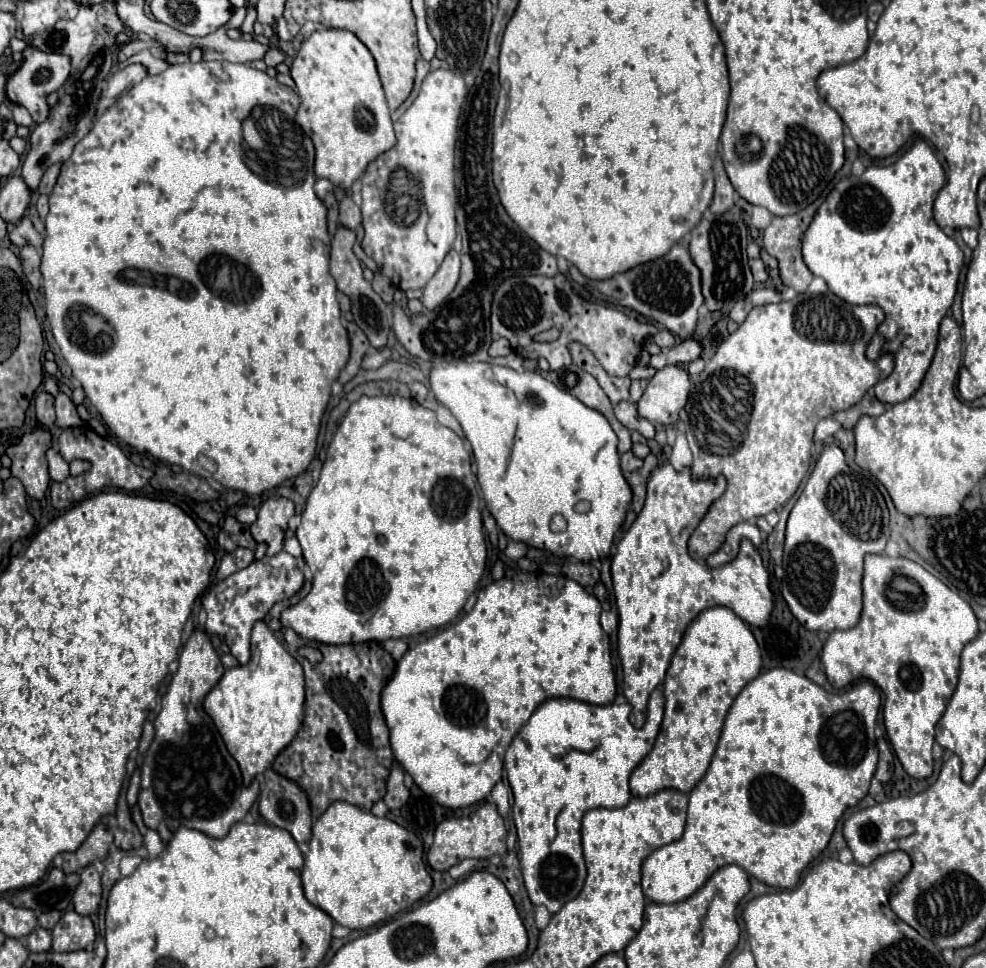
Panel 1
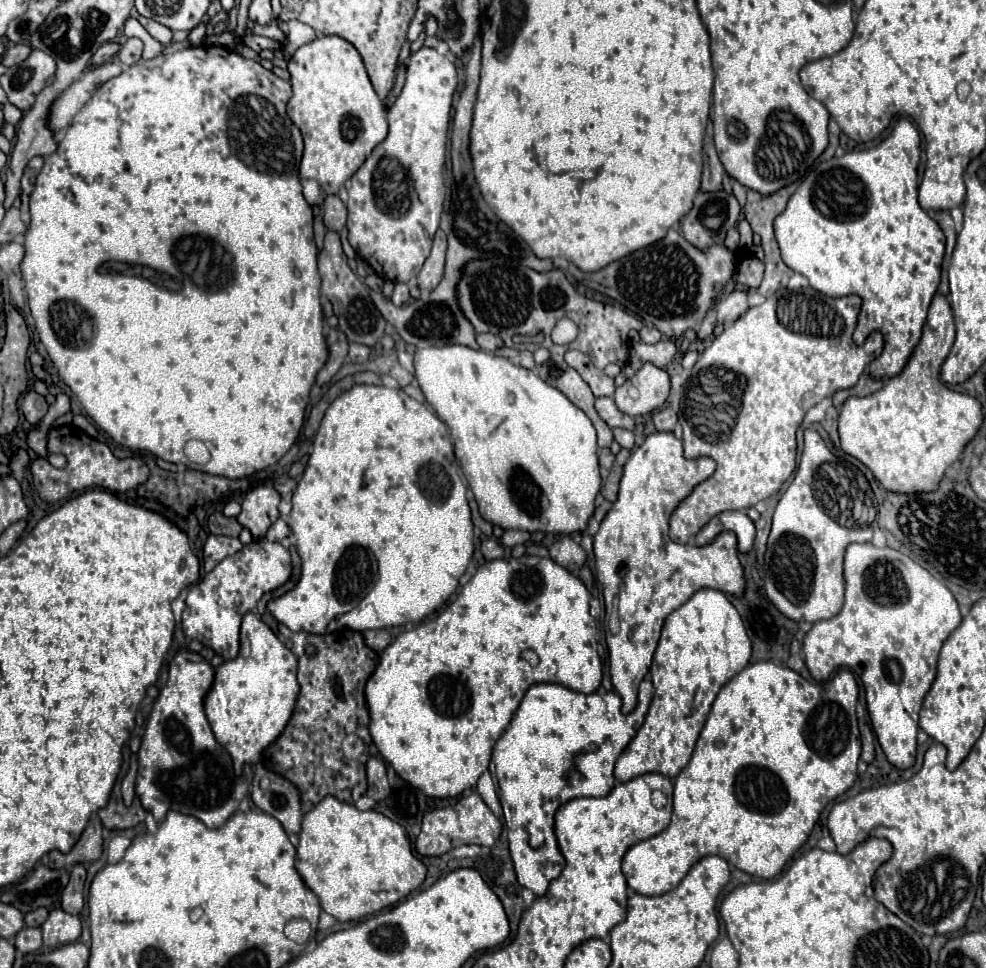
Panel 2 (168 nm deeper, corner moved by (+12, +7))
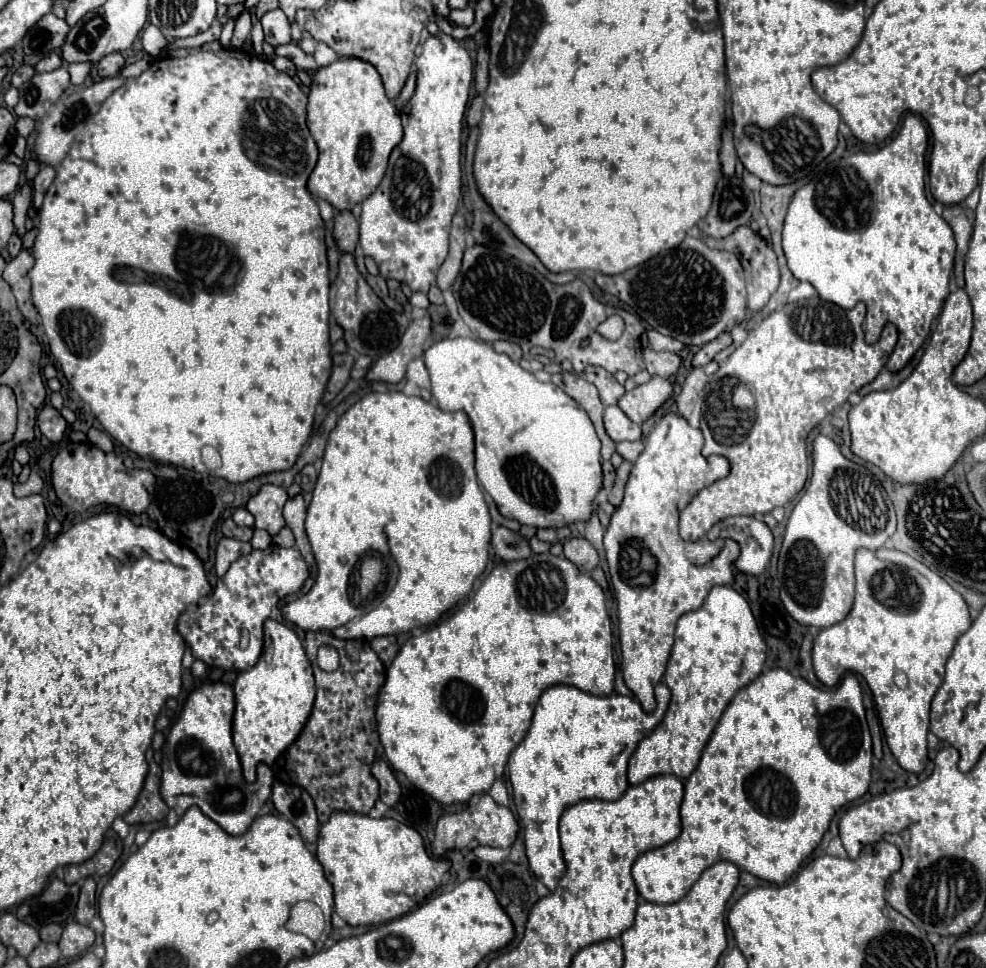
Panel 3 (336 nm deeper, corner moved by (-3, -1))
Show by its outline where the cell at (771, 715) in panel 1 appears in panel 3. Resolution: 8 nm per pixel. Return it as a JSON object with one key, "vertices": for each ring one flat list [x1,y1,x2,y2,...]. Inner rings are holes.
{"vertices":[[771,669,741,689,723,711,697,769,685,779,681,835,663,847,645,851,633,863,637,891,651,903,675,903,717,861,731,861,769,883,787,883,821,843,833,813,859,799,869,783,871,735,855,675,847,675,841,685,823,691,785,669]]}

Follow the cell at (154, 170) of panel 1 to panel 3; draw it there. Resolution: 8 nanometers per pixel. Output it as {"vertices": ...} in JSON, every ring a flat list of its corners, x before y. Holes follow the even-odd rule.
{"vertices":[[191,49,191,53,181,59,163,57,153,61,147,71,143,71,135,79,129,79,123,87,111,93,99,107,99,111,87,121,85,129,81,131,81,137,77,135,73,139,67,157,57,167,55,181,51,183,43,207,39,211,39,229,33,245,35,265,29,271,31,299,41,315,41,323,49,339,49,349,59,361,71,387,91,407,93,415,99,419,99,423,105,427,112,439,140,457,153,457,155,461,175,467,181,466,198,473,208,472,215,476,217,474,229,483,245,483,265,473,291,469,311,433,315,407,321,401,325,383,331,375,331,343,327,325,329,277,325,225,319,217,319,207,315,199,307,191,307,177,311,175,317,163,317,145,307,125,305,129,301,129,297,121,303,119,305,105,307,95,301,91,301,87,287,73,277,71,267,61,247,55,241,49],[277,99,281,101,281,105,287,105,285,111,269,109,269,103,275,103],[243,111,251,111,253,117,253,125,247,131,247,147,243,147],[183,233,207,235,207,247,221,251,213,251,213,255,217,257,213,261,221,265,195,267,197,277,187,277,187,283,185,275,181,275,175,267,175,251]]}

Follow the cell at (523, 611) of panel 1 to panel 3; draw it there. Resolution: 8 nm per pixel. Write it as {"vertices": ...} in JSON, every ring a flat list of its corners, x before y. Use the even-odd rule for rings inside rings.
{"vertices":[[541,553,541,555,531,555,527,559,521,559,521,561,503,561,487,575,487,579,483,581,479,591,467,603,463,603,451,617,437,623,435,627,425,629,419,637,407,639,405,645,399,649,397,657,393,659,391,667,387,669,385,685,381,687,377,697,375,713,379,739,383,743,383,749,385,749,385,755,389,759,391,767,395,771,403,773,417,789,421,789,423,793,431,795,435,801,445,803,445,805,465,803,475,793,487,793,491,789,493,781,503,775,503,769,507,765,511,751,523,741,523,737,531,725,533,709,535,709,539,695,547,687,557,685,557,683,565,683,565,685,579,687,581,691,587,691,591,695,611,695,614,690,615,673,611,621,607,615,603,589,593,581,593,577,579,571,563,555,557,557,551,553]]}

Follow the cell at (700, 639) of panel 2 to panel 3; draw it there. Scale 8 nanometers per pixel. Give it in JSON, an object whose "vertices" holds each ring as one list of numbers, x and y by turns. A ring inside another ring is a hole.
{"vertices":[[729,585,713,587,699,609,681,615,663,678,671,689,671,703,663,721,633,751,627,771,629,783,639,785,663,773,673,773,681,779,691,775,729,701,761,673,765,651,767,647,749,603]]}

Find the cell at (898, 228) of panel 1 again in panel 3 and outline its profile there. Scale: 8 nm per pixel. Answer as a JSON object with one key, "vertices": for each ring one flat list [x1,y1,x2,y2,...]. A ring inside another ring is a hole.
{"vertices":[[907,113,899,133,883,149,841,157,827,171,797,189,783,225,783,251,795,279,811,283,823,301,839,307,851,309,859,301,867,305,866,343,879,339,885,323,897,325,898,341,886,364,890,371,901,371,923,345,933,319,941,313,943,301,949,295,949,275,953,271,953,231,935,213,925,193,927,146,928,134,923,121]]}

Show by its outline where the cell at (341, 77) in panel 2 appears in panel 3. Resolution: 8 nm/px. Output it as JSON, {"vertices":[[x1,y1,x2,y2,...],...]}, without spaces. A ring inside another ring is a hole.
{"vertices":[[337,59,313,75,307,127,319,147,319,161,307,179,307,189,339,211,351,211,377,189,389,153,403,137,399,111,387,99,379,73,361,59]]}

